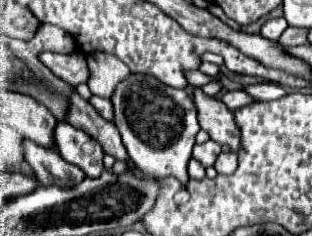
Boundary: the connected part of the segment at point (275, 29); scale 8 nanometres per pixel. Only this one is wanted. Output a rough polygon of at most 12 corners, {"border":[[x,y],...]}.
{"border":[[284,16],[270,18],[260,30],[268,38],[278,40],[288,26]]}

